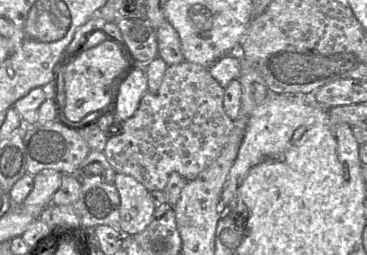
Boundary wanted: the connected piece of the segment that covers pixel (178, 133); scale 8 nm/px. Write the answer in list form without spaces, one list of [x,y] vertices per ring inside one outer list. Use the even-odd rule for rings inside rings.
[[[183,61],[181,63],[168,66],[158,91],[156,93],[150,93],[147,91],[142,97],[135,113],[130,118],[122,122],[121,132],[116,136],[108,138],[103,151],[108,162],[116,173],[132,176],[142,185],[144,185],[149,192],[154,190],[163,191],[172,172],[179,173],[187,181],[196,178],[200,172],[202,172],[219,156],[233,128],[233,121],[227,116],[223,108],[224,91],[225,89],[210,75],[209,67],[204,67],[188,61]]]

